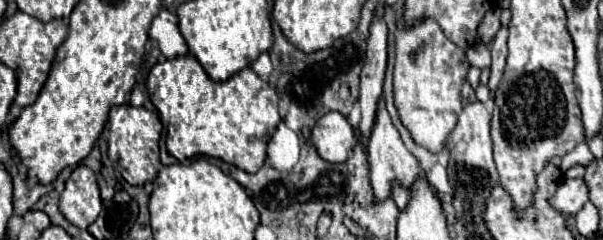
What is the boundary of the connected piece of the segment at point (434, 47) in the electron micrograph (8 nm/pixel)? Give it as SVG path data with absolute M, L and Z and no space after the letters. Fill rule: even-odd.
M422 19L418 25L404 25L404 21L396 27L396 65L394 65L394 103L398 109L398 115L402 123L412 133L412 139L426 147L428 151L436 153L442 149L444 139L454 129L458 115L462 111L462 99L460 99L460 85L464 75L468 73L468 59L464 49L454 45L440 29L440 25L434 19Z

